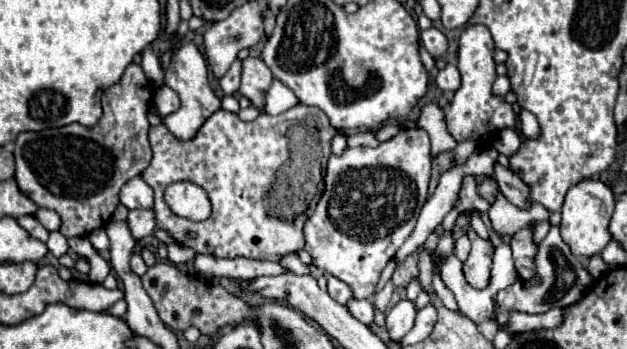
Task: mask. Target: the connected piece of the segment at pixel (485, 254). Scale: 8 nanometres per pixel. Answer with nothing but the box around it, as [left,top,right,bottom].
[463,228,493,288]

